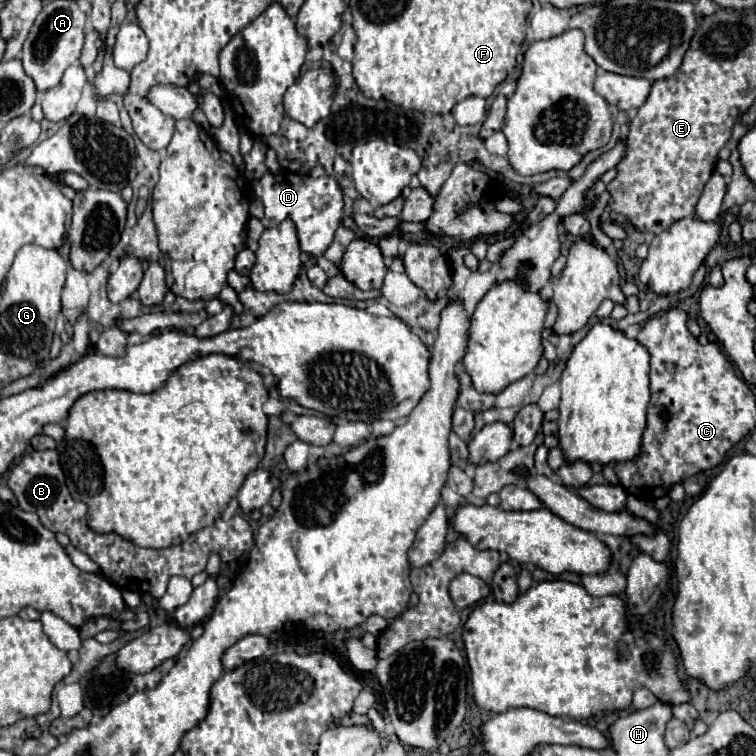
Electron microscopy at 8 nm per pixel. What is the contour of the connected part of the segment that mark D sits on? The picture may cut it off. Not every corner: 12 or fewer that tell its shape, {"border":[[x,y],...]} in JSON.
{"border":[[266,172],[254,182],[264,228],[290,218],[322,256],[342,220],[332,176]]}

